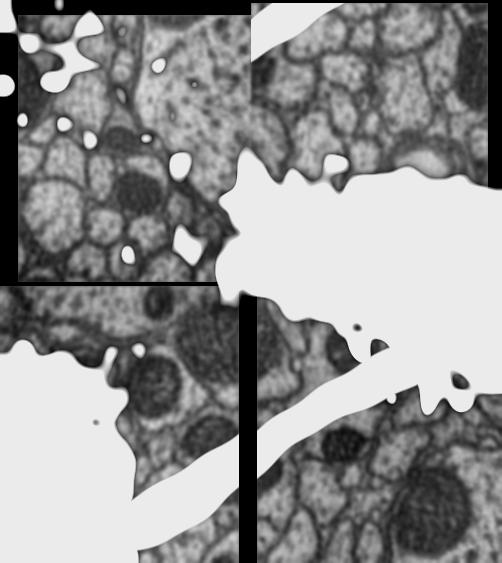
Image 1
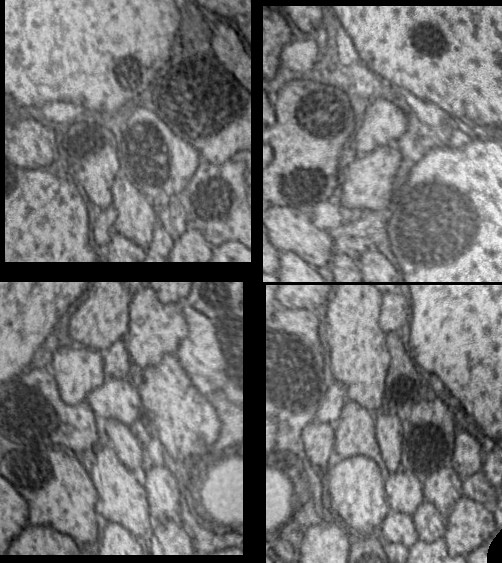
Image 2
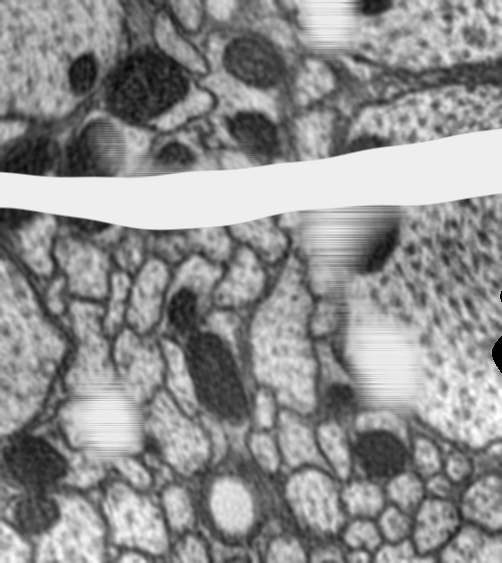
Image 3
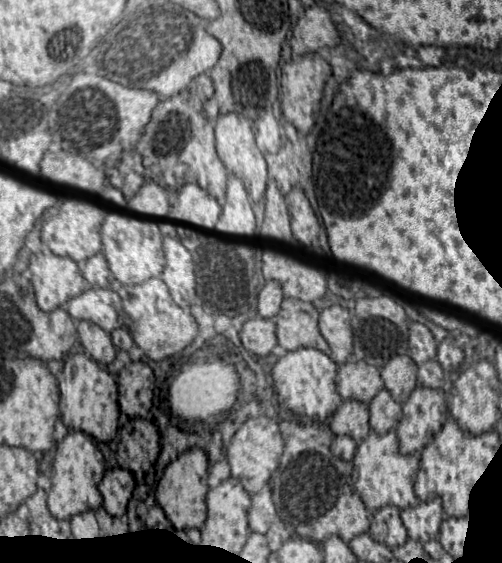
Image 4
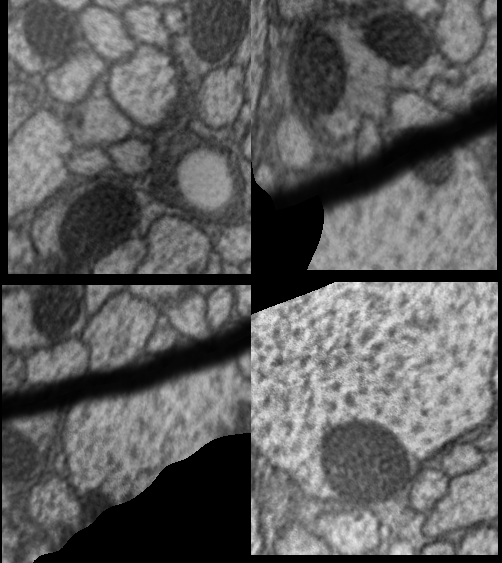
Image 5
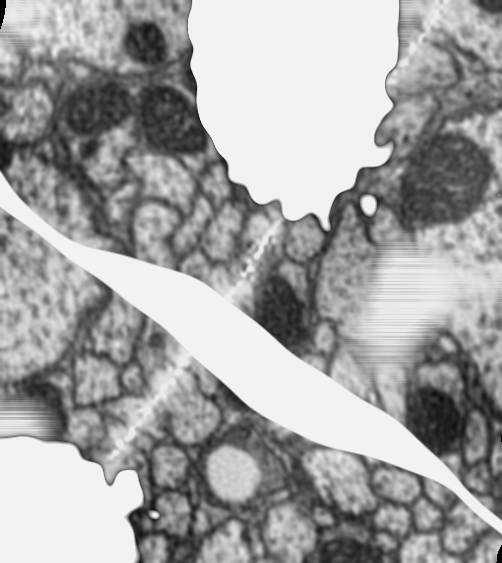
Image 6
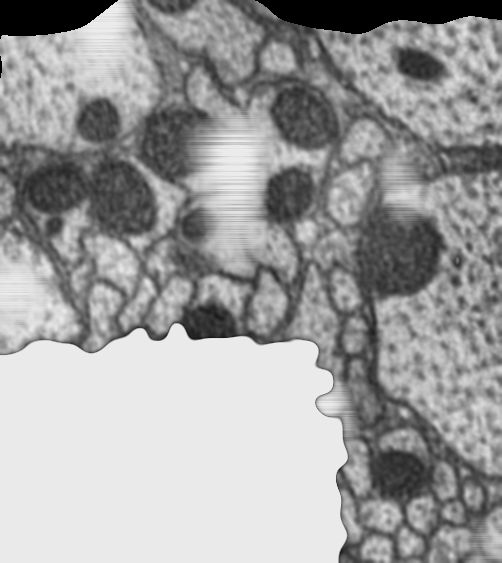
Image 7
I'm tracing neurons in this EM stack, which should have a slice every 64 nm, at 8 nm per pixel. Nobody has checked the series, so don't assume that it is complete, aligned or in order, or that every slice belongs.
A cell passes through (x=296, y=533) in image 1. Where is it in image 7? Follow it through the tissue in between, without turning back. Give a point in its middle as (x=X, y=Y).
(x=267, y=310)

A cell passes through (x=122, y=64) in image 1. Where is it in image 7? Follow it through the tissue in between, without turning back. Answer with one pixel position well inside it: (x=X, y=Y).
(x=356, y=330)

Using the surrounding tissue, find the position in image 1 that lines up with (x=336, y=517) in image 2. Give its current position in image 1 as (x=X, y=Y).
(x=26, y=228)

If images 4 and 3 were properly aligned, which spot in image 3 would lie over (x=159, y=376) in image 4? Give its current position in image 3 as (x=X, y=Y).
(x=196, y=492)

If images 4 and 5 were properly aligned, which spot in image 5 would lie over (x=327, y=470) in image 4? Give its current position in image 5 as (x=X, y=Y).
(x=200, y=22)

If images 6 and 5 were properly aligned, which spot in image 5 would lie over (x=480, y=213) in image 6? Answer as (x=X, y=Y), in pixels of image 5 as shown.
(x=365, y=413)

